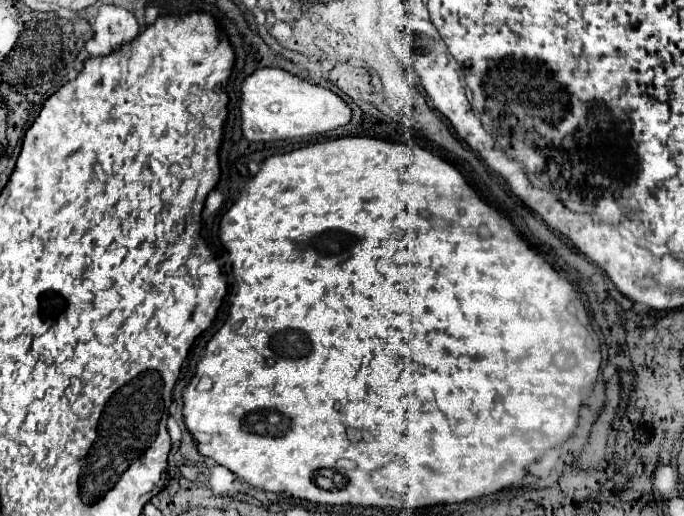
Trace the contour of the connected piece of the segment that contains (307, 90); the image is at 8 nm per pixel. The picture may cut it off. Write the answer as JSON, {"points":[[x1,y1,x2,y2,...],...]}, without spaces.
{"points":[[257,69,241,83,241,133,247,141,277,141,303,135,325,133,349,123,351,109,347,103,323,89,311,85,283,69]]}

